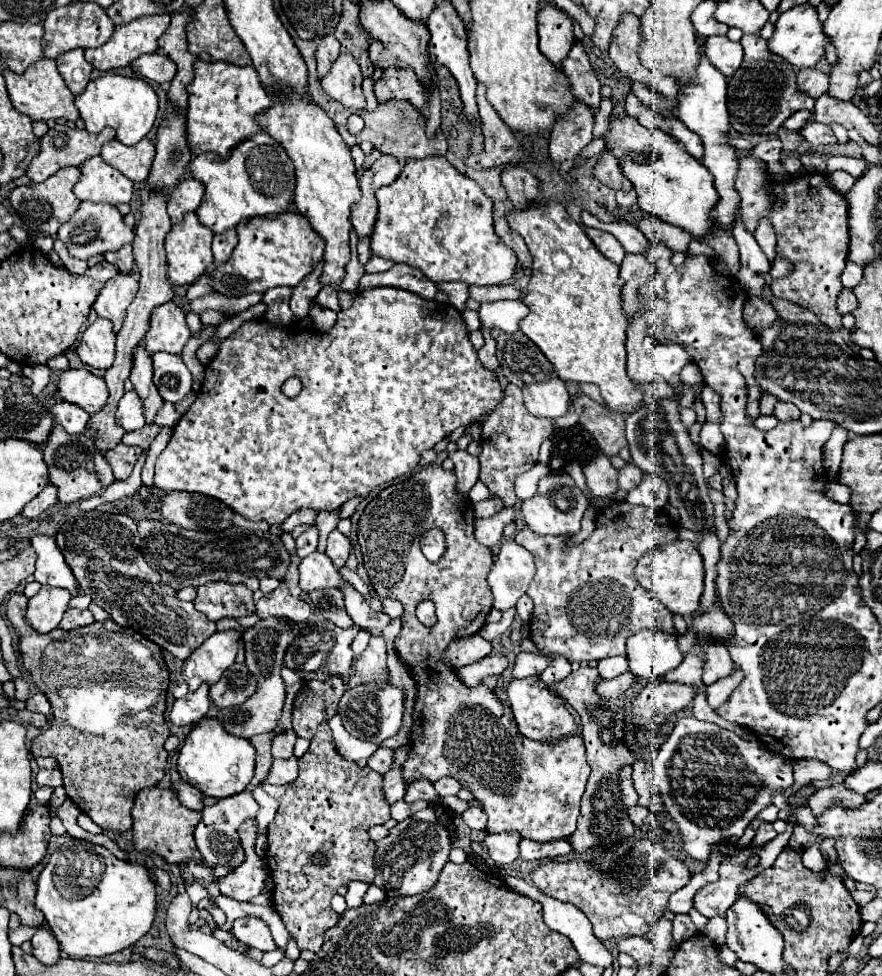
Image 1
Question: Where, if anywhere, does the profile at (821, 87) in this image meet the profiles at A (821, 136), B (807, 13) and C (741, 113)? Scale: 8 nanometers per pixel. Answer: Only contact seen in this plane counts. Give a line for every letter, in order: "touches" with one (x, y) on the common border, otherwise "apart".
A: apart
B: touches (805, 68)
C: touches (801, 89)

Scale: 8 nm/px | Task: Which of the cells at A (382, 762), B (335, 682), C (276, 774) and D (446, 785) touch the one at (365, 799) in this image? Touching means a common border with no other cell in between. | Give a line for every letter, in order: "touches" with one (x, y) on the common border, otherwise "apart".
A: touches (375, 771)
B: touches (317, 729)
C: touches (287, 783)
D: apart

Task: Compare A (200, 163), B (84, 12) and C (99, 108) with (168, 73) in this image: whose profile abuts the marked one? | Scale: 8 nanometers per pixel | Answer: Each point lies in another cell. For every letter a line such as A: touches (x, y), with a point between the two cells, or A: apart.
A: apart
B: apart
C: touches (143, 78)

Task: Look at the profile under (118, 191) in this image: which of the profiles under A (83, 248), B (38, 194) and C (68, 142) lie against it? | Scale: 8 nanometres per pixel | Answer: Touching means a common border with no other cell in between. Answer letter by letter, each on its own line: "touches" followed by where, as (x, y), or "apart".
A: touches (98, 202)
B: touches (75, 184)
C: touches (89, 158)

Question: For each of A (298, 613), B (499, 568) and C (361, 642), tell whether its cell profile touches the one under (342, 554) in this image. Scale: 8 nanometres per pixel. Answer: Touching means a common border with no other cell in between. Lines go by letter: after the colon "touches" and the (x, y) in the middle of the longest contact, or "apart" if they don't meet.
A: apart
B: apart
C: apart

